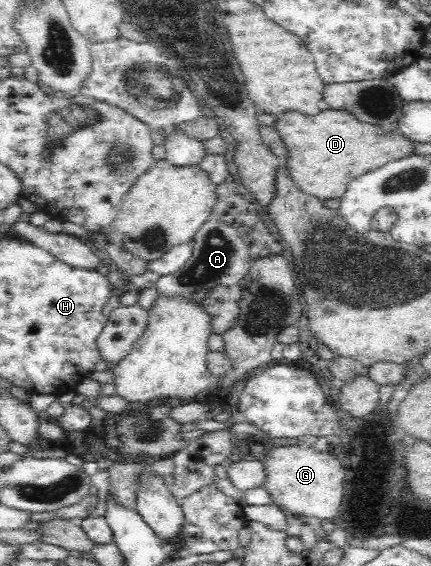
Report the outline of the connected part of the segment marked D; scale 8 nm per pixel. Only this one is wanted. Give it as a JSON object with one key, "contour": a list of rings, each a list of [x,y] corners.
{"contour":[[[322,107],[321,112],[305,116],[288,111],[273,123],[278,138],[284,142],[283,170],[306,196],[325,201],[340,198],[346,184],[355,176],[383,164],[412,156],[411,148],[400,131],[384,130],[356,122],[346,112]]]}

